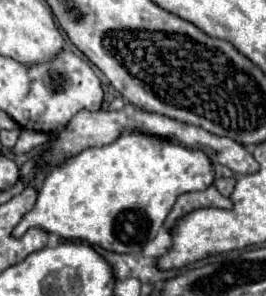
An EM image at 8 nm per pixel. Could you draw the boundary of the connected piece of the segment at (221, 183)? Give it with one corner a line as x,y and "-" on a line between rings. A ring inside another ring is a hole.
216,178
214,186
218,188
218,192
222,196
230,196
232,190
234,190
234,186
236,186
236,178

